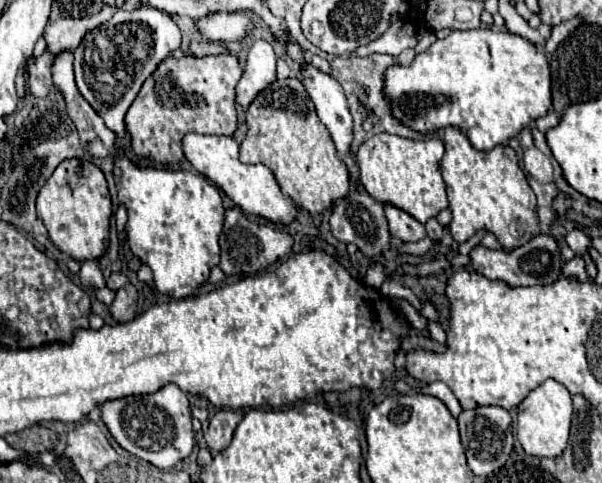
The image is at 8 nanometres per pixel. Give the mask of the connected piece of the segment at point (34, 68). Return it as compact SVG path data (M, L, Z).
M44 50L42 56L38 58L28 58L24 68L28 72L28 90L36 98L44 98L48 90L52 88L52 76L50 76L50 64L52 64L52 54Z

